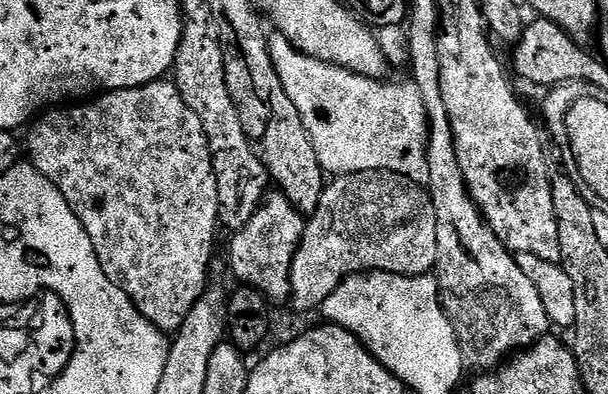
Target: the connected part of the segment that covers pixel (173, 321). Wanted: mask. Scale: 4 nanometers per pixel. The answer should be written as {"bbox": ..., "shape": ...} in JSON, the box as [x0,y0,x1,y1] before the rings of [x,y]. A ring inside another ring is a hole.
{"bbox":[28,79,219,335],"shape":[[[169,79],[152,81],[143,87],[111,89],[96,99],[65,108],[42,112],[32,122],[28,130],[28,160],[63,191],[63,199],[67,199],[79,223],[83,223],[83,231],[87,231],[87,239],[91,239],[107,279],[133,300],[154,327],[166,335],[176,334],[191,307],[205,294],[205,280],[213,261],[213,240],[219,230],[219,191],[213,174],[213,152],[209,150],[203,123]]]}

